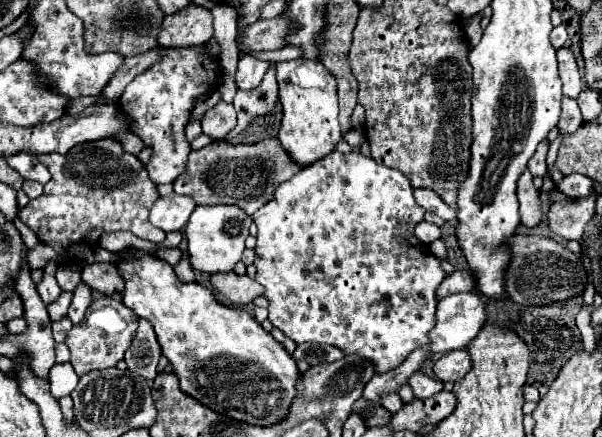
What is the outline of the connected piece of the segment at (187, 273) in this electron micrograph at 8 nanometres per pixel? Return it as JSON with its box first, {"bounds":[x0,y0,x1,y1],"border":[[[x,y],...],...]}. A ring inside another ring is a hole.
{"bounds":[175,253,195,283],"border":[[[183,253],[183,259],[179,261],[179,265],[175,265],[175,273],[177,273],[181,283],[193,283],[195,281],[195,275],[193,275],[193,269],[189,265],[189,255],[187,253]]]}

